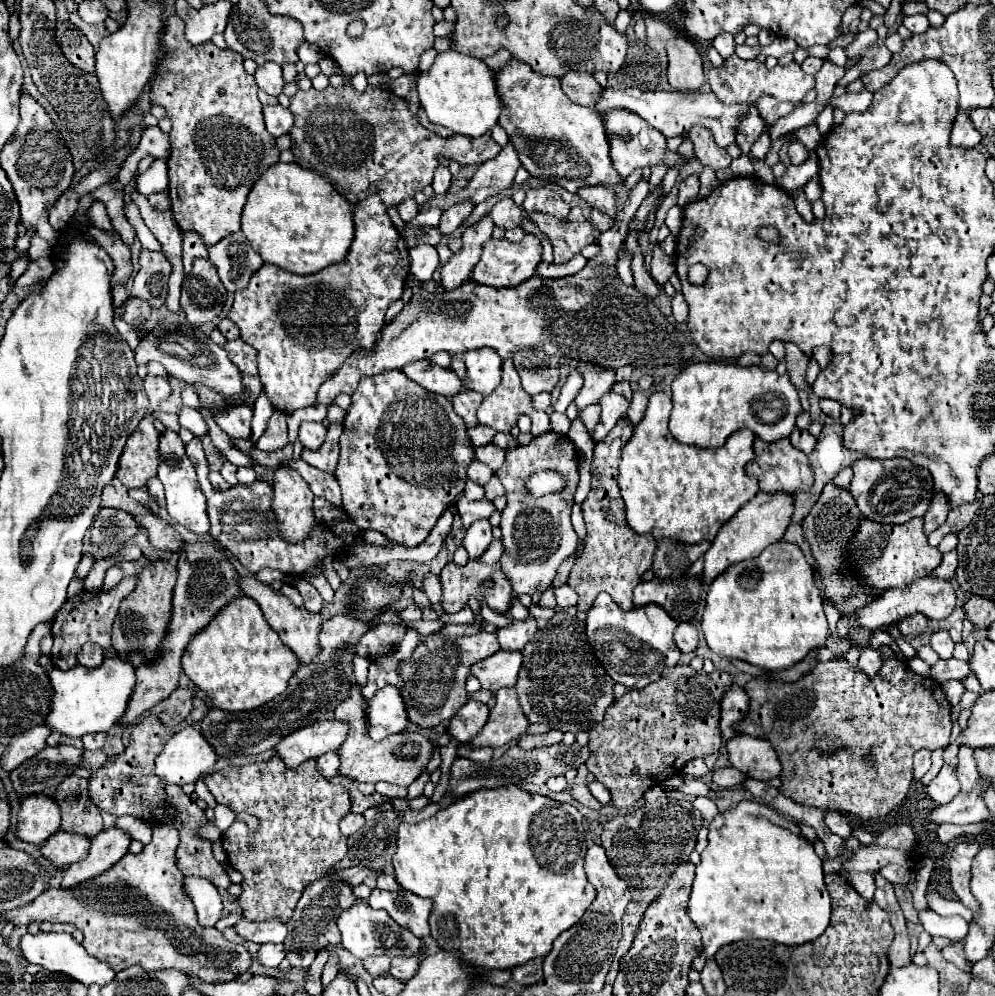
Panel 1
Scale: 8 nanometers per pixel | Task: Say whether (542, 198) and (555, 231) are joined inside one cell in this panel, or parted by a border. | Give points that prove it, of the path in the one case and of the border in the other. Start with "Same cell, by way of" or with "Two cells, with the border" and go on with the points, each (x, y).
Two cells, with the border (529, 214), (534, 212), (549, 214), (549, 216), (553, 216), (553, 218), (563, 222), (568, 220), (572, 206)

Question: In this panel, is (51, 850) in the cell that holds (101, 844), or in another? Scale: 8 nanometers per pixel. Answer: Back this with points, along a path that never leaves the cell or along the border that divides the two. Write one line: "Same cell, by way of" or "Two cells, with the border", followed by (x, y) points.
Two cells, with the border (62, 871), (66, 870), (71, 864), (76, 864), (87, 857), (90, 839)

